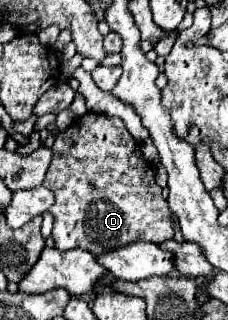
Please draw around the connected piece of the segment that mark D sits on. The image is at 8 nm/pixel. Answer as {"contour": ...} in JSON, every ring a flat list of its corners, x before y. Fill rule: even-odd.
{"contour":[[87,112,85,116,77,118,65,132,57,134,51,150,53,162,47,170,43,186,55,192,55,204,49,212,55,216,53,238,59,250,83,248,95,256,101,256,133,242,161,244,173,238,173,212,169,210,167,200,161,196,161,186,155,182,153,166,141,156,141,146,137,140,133,140,133,136,129,136,123,120]]}

